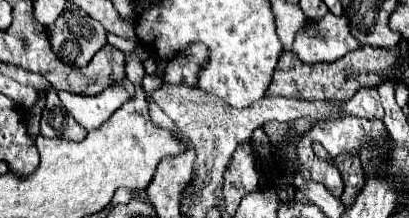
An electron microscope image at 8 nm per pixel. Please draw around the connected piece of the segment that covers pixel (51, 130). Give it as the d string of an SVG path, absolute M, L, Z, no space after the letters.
M55 91L47 93L47 103L41 115L41 135L43 137L65 137L81 141L87 131L61 107L61 101Z

